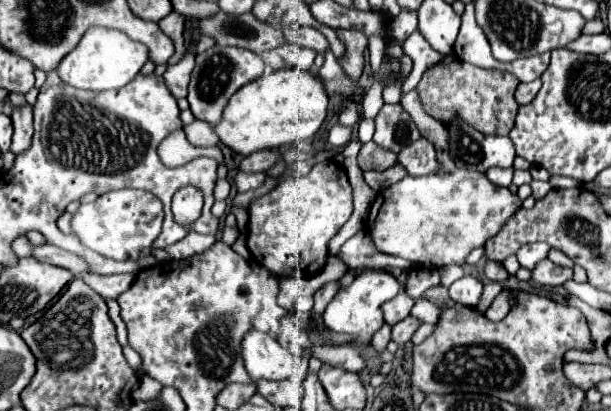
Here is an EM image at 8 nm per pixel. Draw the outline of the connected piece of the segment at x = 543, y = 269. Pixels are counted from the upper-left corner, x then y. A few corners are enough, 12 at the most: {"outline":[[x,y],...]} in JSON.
{"outline":[[548,259],[532,269],[532,281],[554,287],[572,279],[572,269]]}

